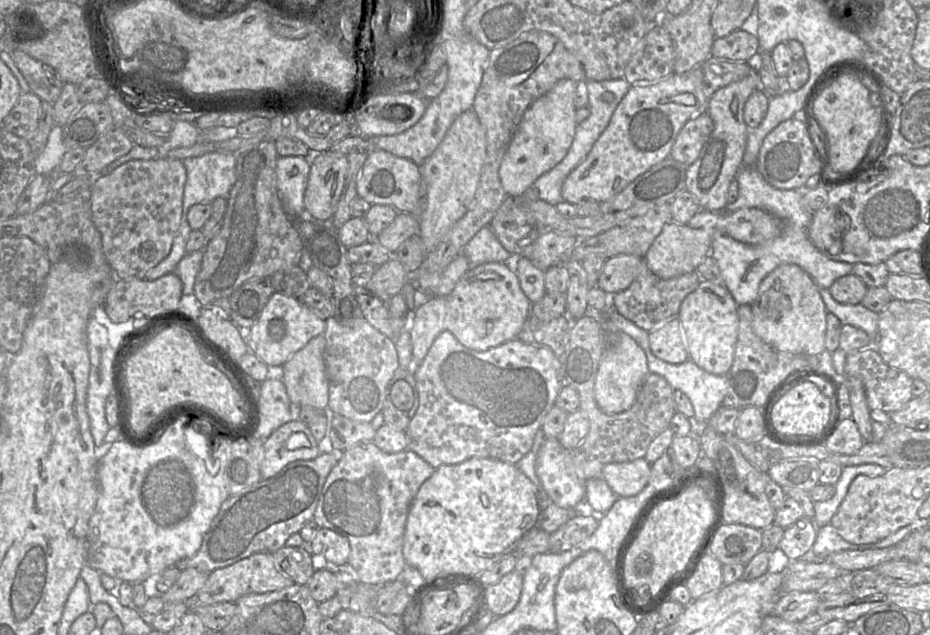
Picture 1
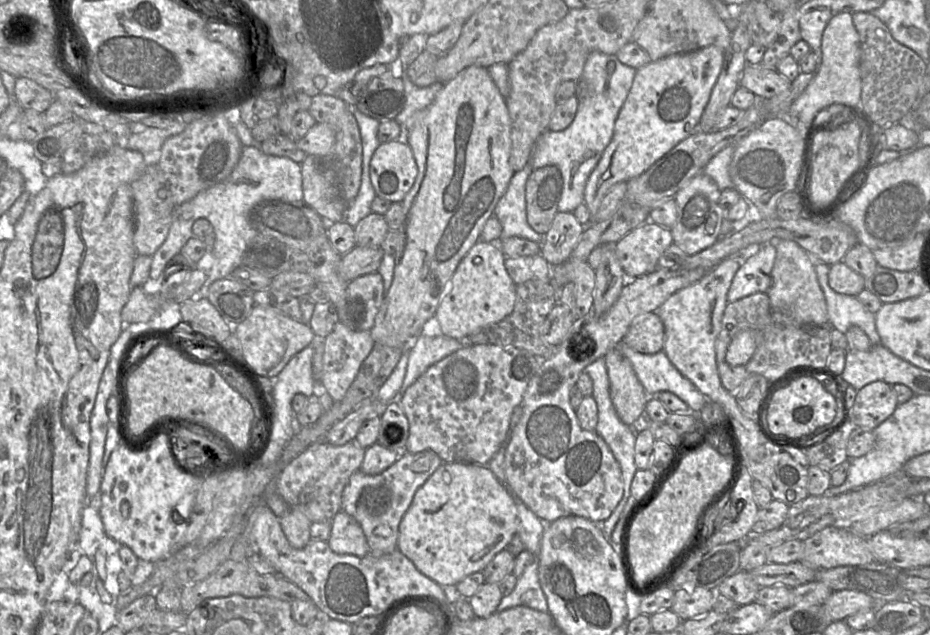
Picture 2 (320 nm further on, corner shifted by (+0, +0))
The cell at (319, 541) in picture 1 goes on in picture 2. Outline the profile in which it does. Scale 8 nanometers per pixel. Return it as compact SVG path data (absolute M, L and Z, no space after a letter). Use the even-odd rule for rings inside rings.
M340 510L332 518L327 543L336 554L364 557L369 553L365 534L357 520Z

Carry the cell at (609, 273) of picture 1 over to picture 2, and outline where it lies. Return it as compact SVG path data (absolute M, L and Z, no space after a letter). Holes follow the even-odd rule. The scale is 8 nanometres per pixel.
M647 221L620 239L614 250L624 272L638 278L656 270L659 258L673 243L669 228Z

